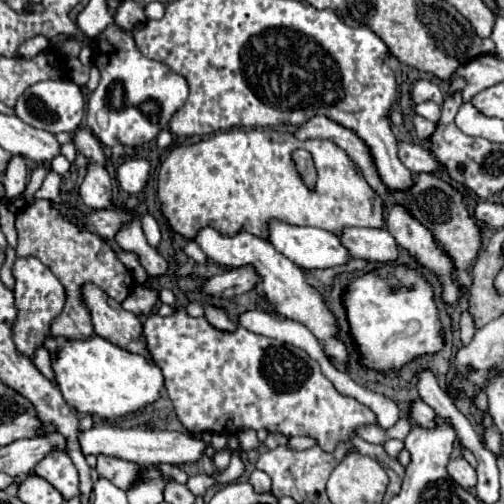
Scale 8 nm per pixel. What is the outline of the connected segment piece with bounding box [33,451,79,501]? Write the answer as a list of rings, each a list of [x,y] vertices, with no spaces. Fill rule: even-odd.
[[[53,451],[47,455],[33,471],[35,475],[47,479],[61,495],[65,501],[73,499],[79,495],[79,475],[77,469],[73,467],[73,461],[69,459],[67,453],[63,451]]]

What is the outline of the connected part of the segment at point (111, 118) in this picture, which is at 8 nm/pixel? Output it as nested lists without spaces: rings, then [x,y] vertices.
[[[109,25],[99,37],[97,37],[97,45],[93,49],[93,61],[95,65],[99,65],[101,71],[101,81],[97,85],[97,89],[91,93],[89,101],[87,101],[87,125],[91,129],[91,133],[105,145],[105,147],[115,147],[115,145],[143,145],[149,143],[151,139],[155,139],[159,135],[159,131],[163,131],[169,125],[169,119],[173,117],[173,113],[177,109],[183,107],[187,95],[189,95],[189,87],[183,75],[171,71],[169,67],[165,67],[165,63],[147,59],[137,47],[135,41],[129,33],[123,33],[119,29],[119,25]]]

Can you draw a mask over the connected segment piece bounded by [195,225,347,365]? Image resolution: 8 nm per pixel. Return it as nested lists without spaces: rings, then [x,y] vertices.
[[[207,225],[207,227],[201,227],[195,235],[195,241],[197,245],[203,249],[203,253],[219,263],[219,265],[225,265],[225,267],[243,267],[243,265],[253,265],[257,269],[257,273],[263,277],[261,281],[261,287],[263,287],[263,293],[267,297],[267,301],[275,307],[275,311],[287,319],[293,319],[293,321],[299,321],[303,323],[305,327],[309,327],[309,331],[323,343],[325,347],[325,353],[329,357],[333,357],[339,365],[345,365],[347,361],[347,353],[345,353],[345,345],[339,343],[337,339],[337,327],[335,327],[335,321],[333,321],[333,315],[329,313],[329,309],[325,307],[323,299],[321,299],[321,293],[311,287],[307,281],[305,281],[305,275],[303,275],[303,269],[297,267],[293,261],[285,259],[281,253],[277,253],[273,249],[271,243],[267,243],[265,239],[257,239],[257,235],[249,235],[247,231],[239,231],[237,235],[231,235],[231,237],[225,237],[223,233],[219,233],[215,227]]]

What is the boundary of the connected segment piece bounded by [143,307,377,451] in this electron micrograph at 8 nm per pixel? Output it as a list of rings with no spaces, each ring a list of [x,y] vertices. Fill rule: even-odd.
[[[175,307],[173,315],[169,317],[149,313],[143,323],[143,337],[147,351],[165,375],[165,389],[173,401],[181,425],[193,435],[203,431],[233,435],[245,429],[267,429],[269,433],[277,431],[285,437],[307,435],[315,439],[323,451],[333,451],[339,443],[355,437],[357,427],[377,423],[373,411],[357,403],[357,399],[341,395],[321,373],[319,363],[313,361],[303,349],[251,333],[245,327],[237,327],[233,333],[217,331],[205,317],[191,317],[187,315],[185,307]]]

